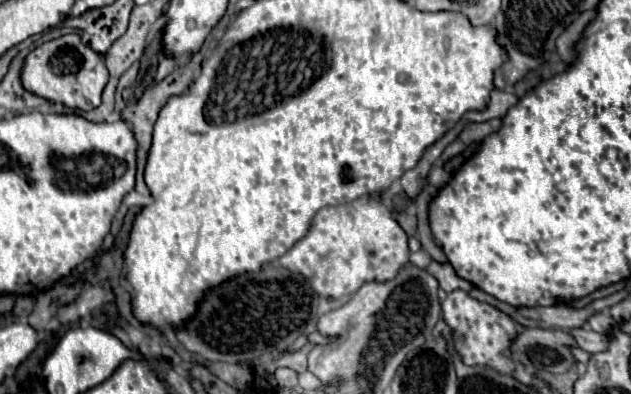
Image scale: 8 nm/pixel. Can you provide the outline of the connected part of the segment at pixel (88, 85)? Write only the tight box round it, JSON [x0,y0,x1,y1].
[21,34,109,112]

